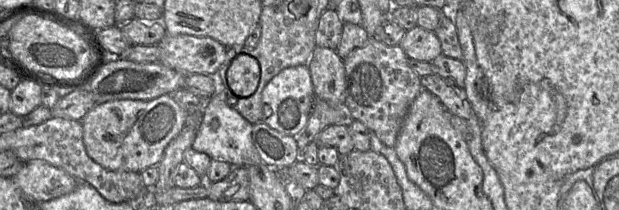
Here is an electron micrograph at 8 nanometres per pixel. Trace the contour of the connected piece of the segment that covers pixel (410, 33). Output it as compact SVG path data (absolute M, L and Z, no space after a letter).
M420 26L406 31L398 45L403 48L408 58L429 63L442 53L441 43L435 32Z

